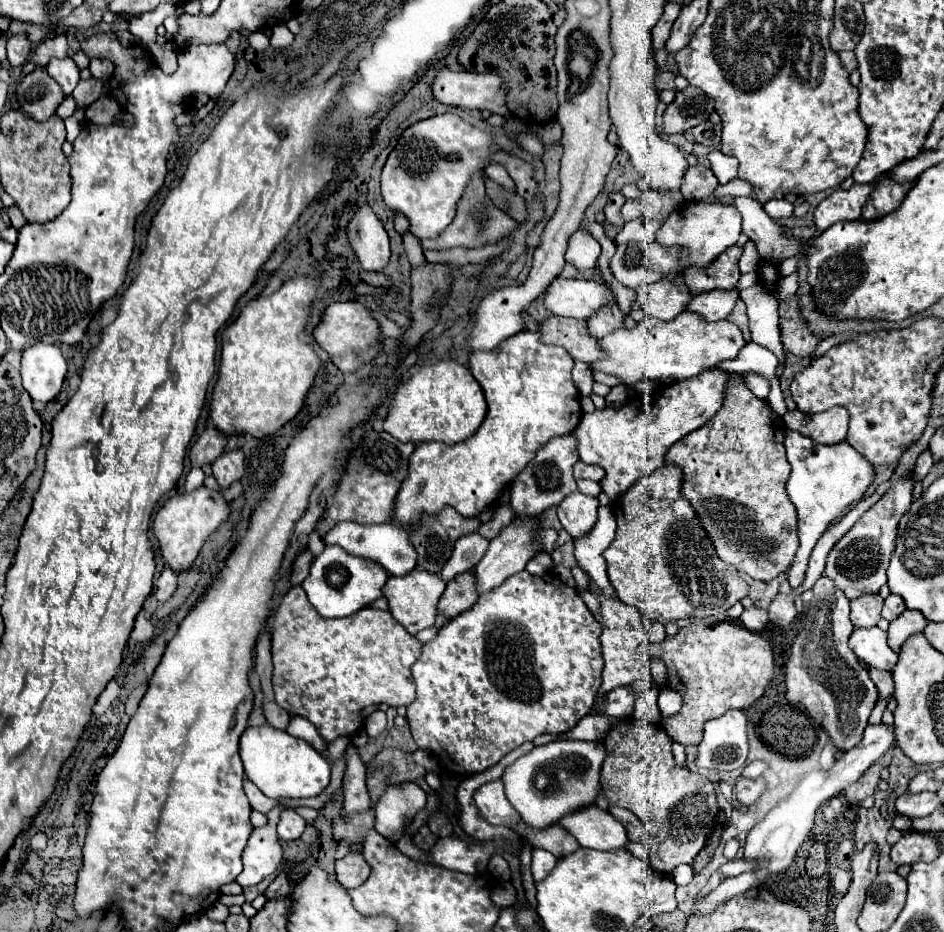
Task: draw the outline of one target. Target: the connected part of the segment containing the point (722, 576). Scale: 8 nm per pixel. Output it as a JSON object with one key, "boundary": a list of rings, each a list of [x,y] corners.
{"boundary":[[[663,464],[655,472],[639,478],[619,500],[611,504],[613,516],[617,520],[617,534],[609,548],[603,552],[607,560],[607,574],[619,600],[635,606],[645,620],[659,624],[669,624],[695,616],[705,618],[713,614],[723,614],[749,592],[745,580],[739,578],[737,570],[717,556],[715,546],[701,526],[691,502],[683,498],[681,484],[683,470],[677,464]]]}

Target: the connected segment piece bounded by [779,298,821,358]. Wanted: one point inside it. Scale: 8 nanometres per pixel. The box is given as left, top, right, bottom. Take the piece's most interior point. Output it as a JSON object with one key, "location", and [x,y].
{"location":[796,338]}

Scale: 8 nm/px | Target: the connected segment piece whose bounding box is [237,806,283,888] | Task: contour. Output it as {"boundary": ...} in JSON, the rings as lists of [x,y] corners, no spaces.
{"boundary":[[[279,806],[267,814],[267,826],[255,828],[243,850],[243,872],[237,876],[237,882],[243,888],[255,886],[273,872],[277,872],[283,860],[281,844],[279,840],[275,840],[275,824],[279,820],[281,810],[283,808]]]}

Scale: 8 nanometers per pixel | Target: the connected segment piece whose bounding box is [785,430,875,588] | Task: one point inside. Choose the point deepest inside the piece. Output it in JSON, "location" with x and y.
{"location":[825,480]}

